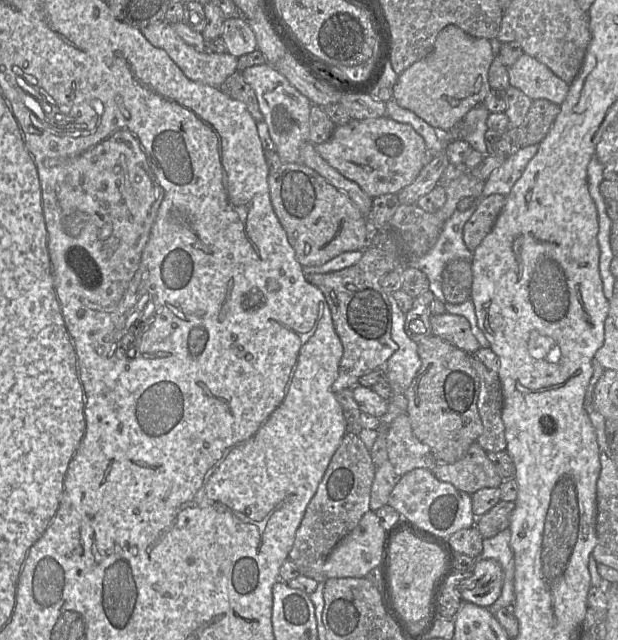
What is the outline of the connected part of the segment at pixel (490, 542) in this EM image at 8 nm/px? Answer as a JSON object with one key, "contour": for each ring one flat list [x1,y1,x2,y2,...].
{"contour":[[504,529,491,538,482,541,483,550,479,559,496,560,503,571,503,585,498,599,487,609,495,613,505,606,512,606,514,601,514,558,510,548,511,531]]}

